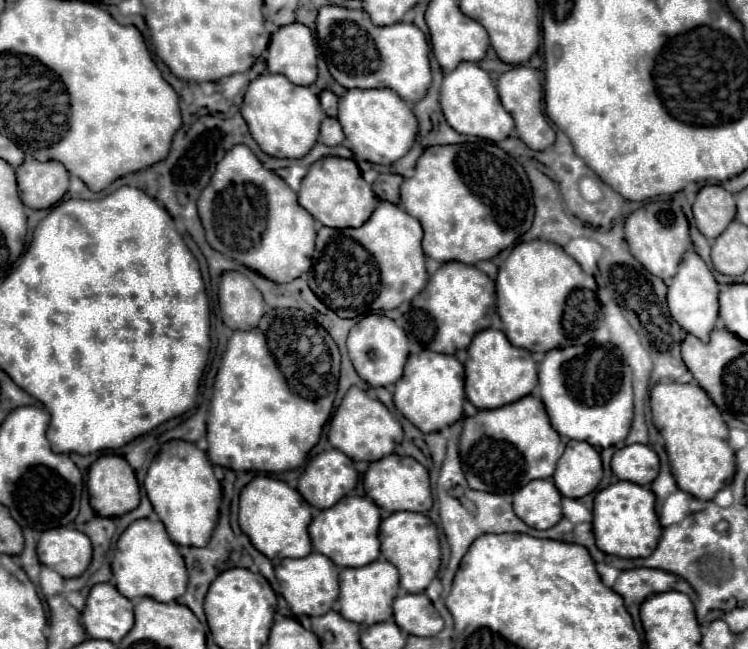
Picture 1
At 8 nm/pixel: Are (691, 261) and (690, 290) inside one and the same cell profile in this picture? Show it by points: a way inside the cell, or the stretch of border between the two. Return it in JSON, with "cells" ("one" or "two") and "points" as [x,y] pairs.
{"cells":"one","points":[[690,285]]}

